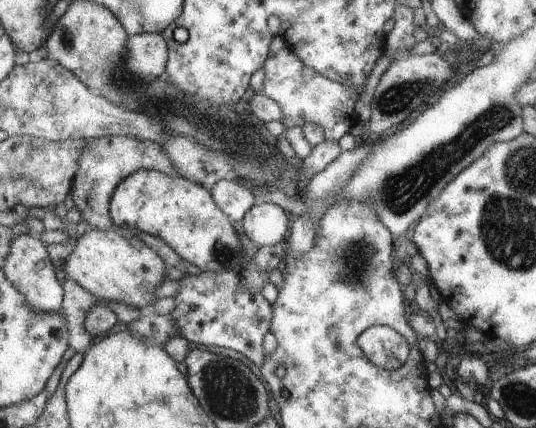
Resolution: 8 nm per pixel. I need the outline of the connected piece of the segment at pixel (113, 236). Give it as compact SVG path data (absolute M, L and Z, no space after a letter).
M116 227L108 231L88 228L85 235L76 241L76 245L67 263L68 279L74 278L101 299L120 301L143 313L150 311L158 301L156 293L168 277L168 265L140 237L133 237L130 241L122 237Z

